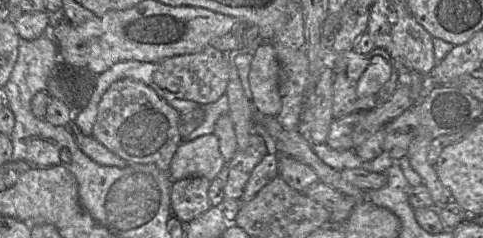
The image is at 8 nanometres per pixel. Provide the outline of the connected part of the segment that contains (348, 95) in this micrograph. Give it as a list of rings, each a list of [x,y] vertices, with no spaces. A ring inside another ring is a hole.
[[[375,48],[368,54],[359,54],[354,49],[344,52],[341,55],[335,57],[333,59],[333,71],[334,71],[334,81],[333,81],[333,103],[332,103],[332,116],[333,120],[338,120],[348,114],[351,114],[356,111],[368,111],[375,107],[378,107],[384,104],[391,95],[395,92],[398,87],[398,73],[397,68],[395,66],[394,60],[392,60],[391,56],[381,48]],[[376,56],[381,56],[391,65],[391,76],[389,80],[385,83],[382,88],[366,97],[360,97],[357,94],[357,83],[367,68],[372,59]]]

